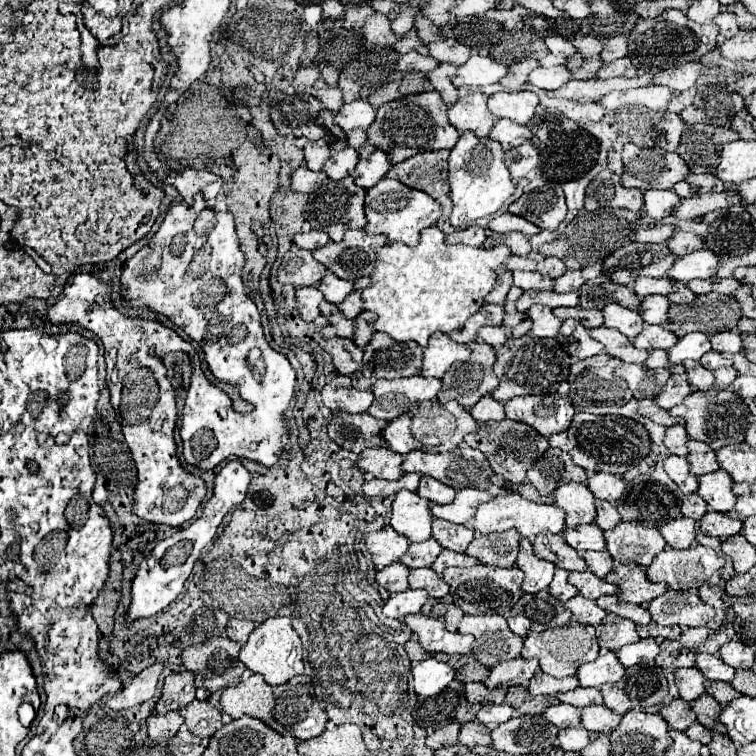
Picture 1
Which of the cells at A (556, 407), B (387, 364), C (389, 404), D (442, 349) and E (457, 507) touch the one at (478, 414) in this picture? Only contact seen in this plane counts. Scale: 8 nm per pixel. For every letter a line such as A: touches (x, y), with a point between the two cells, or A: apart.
A: touches (504, 410)
B: apart
C: apart
D: apart
E: apart

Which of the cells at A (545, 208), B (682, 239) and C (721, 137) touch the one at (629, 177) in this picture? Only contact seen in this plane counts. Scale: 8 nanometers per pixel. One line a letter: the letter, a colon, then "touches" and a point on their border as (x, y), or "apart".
A: apart
B: apart
C: touches (683, 161)

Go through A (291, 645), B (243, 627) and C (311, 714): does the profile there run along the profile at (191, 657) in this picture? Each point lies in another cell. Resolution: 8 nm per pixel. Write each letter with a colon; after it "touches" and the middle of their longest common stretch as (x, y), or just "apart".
A: touches (239, 658)
B: touches (233, 640)
C: touches (231, 685)

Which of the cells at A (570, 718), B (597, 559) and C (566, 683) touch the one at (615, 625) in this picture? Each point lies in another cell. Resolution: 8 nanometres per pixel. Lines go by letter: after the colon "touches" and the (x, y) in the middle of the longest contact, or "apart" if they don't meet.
A: apart
B: apart
C: apart

